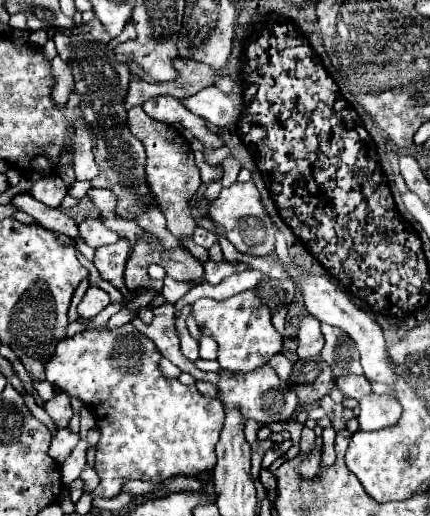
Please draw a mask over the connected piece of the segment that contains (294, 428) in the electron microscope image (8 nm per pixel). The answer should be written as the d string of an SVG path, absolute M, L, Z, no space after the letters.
M292 421L289 423L275 422L268 425L268 428L272 430L280 430L280 428L285 428L291 434L291 441L293 444L299 444L301 440L301 434L303 429L303 424L298 421Z

